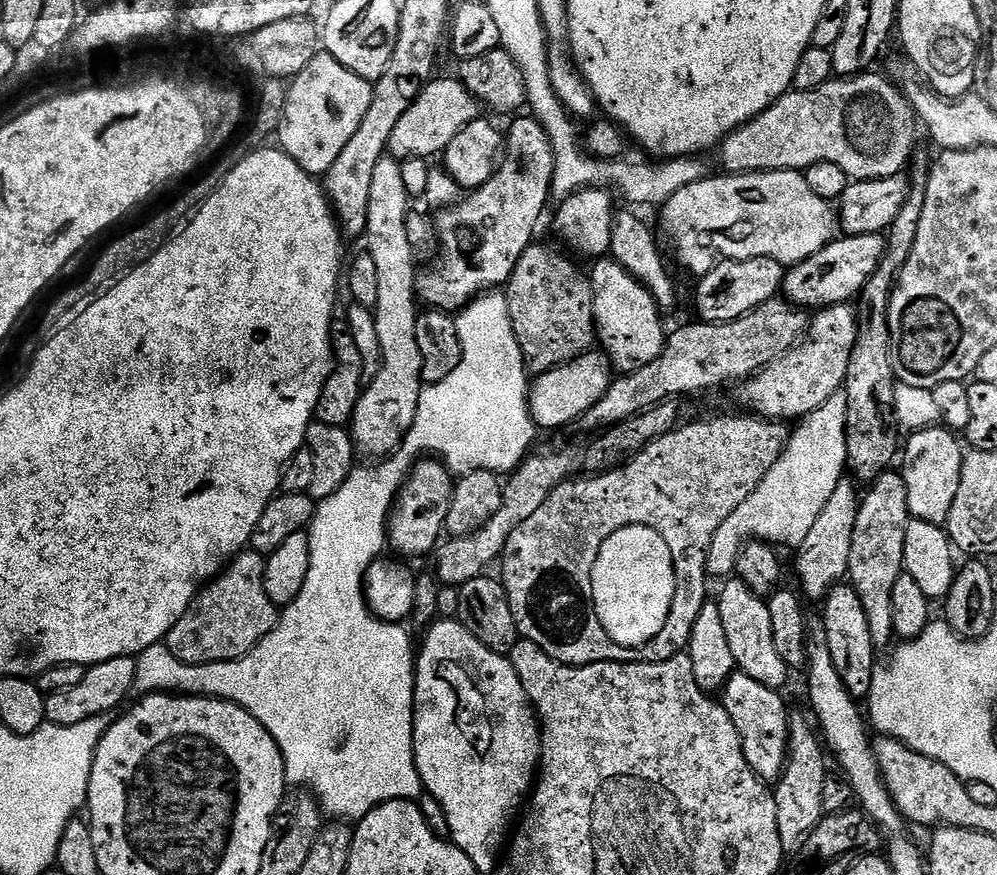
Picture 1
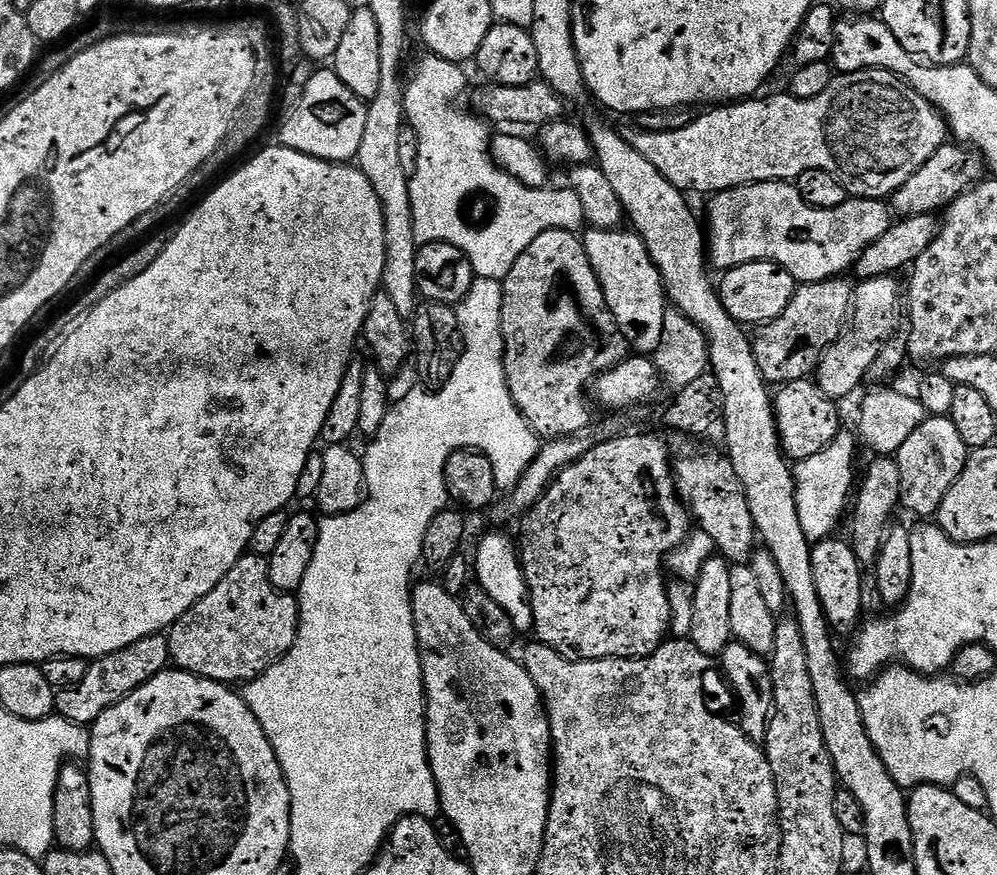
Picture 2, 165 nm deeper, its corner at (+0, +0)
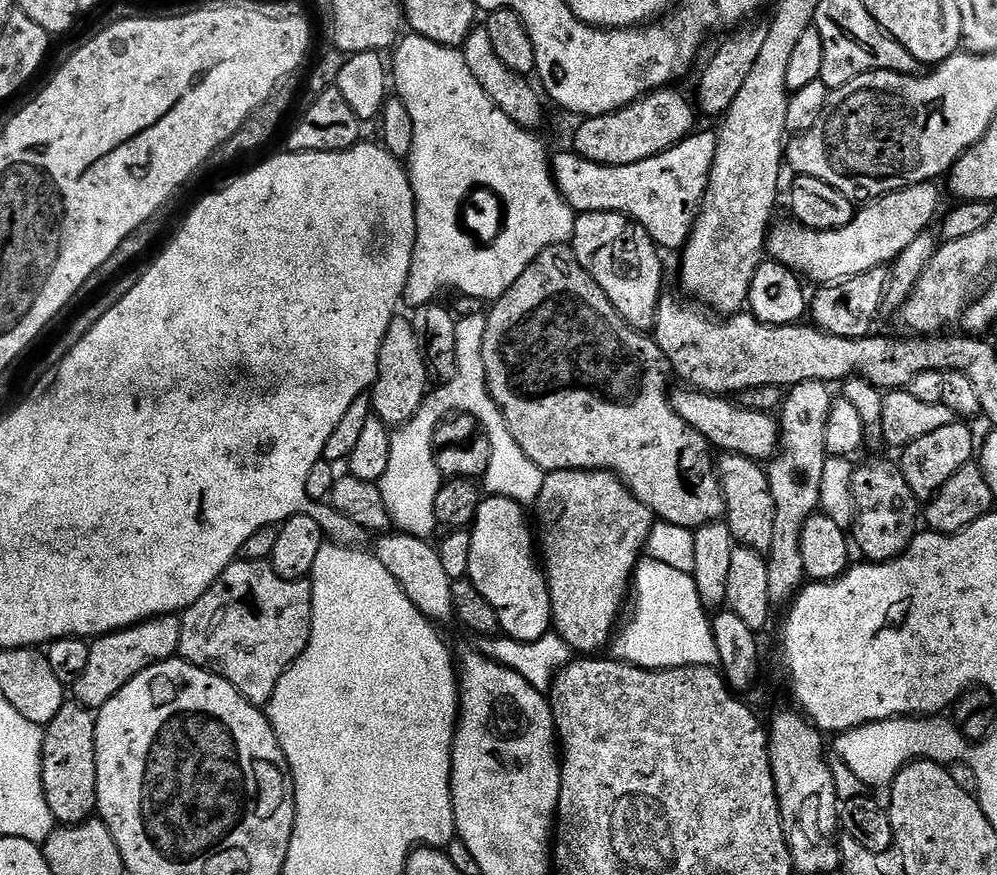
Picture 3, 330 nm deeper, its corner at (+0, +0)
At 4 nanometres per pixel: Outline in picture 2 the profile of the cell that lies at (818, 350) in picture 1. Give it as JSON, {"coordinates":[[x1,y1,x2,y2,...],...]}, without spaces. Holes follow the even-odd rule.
{"coordinates":[[879,276,869,280,860,280,855,285,852,294,852,311,846,327,840,333,840,337,825,350,820,357,820,363,816,365,814,373,815,383,819,384,820,389,825,392,831,400,843,401,843,396,848,396,860,383,865,383,870,366,874,366,874,358,888,345,889,340,897,335,896,315,902,312,902,284,896,276]]}

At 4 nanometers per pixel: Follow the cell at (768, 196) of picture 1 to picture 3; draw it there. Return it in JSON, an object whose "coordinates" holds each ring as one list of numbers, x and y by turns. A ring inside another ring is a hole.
{"coordinates":[[929,182,901,188,898,192,890,192,878,200,865,203,851,222,834,230,814,230,804,224,796,223,792,218,787,218,788,220,782,221,781,224,780,221,773,223,768,234,767,255,777,260,779,264,785,264,791,272,803,274,809,281,824,280,820,282,848,280,866,270,891,265,892,261,898,258,898,254,902,254,902,250,906,250,906,246,910,246,914,238,918,238,918,234,929,231,928,223,935,218,936,211,940,208,940,192,936,187,935,183]]}

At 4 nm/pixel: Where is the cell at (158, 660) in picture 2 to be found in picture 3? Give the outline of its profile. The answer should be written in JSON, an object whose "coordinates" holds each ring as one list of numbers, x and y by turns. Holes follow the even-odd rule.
{"coordinates":[[155,616,153,620,144,620,133,628,123,628,117,632,111,632,105,636,97,636,91,641,90,659,86,665,86,671,82,678,78,678,76,684,71,685,70,692,74,695,75,703,84,708,99,710,126,682,138,678,142,670,150,666,160,664,163,660,173,659,180,651,180,639,182,638,182,626,180,616]]}

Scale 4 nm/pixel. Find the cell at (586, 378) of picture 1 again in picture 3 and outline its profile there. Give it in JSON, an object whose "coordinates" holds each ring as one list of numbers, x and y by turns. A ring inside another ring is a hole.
{"coordinates":[[680,386,677,392,671,393,670,399,674,410,688,423,691,428,696,428,702,438,706,438,713,449,721,448,719,451,724,454,734,456,745,456,757,462,767,462,776,454,776,449,780,447,780,426,775,415,767,412,759,412,753,408,745,408,739,402,733,402,720,394,711,392,698,392,691,386]]}

